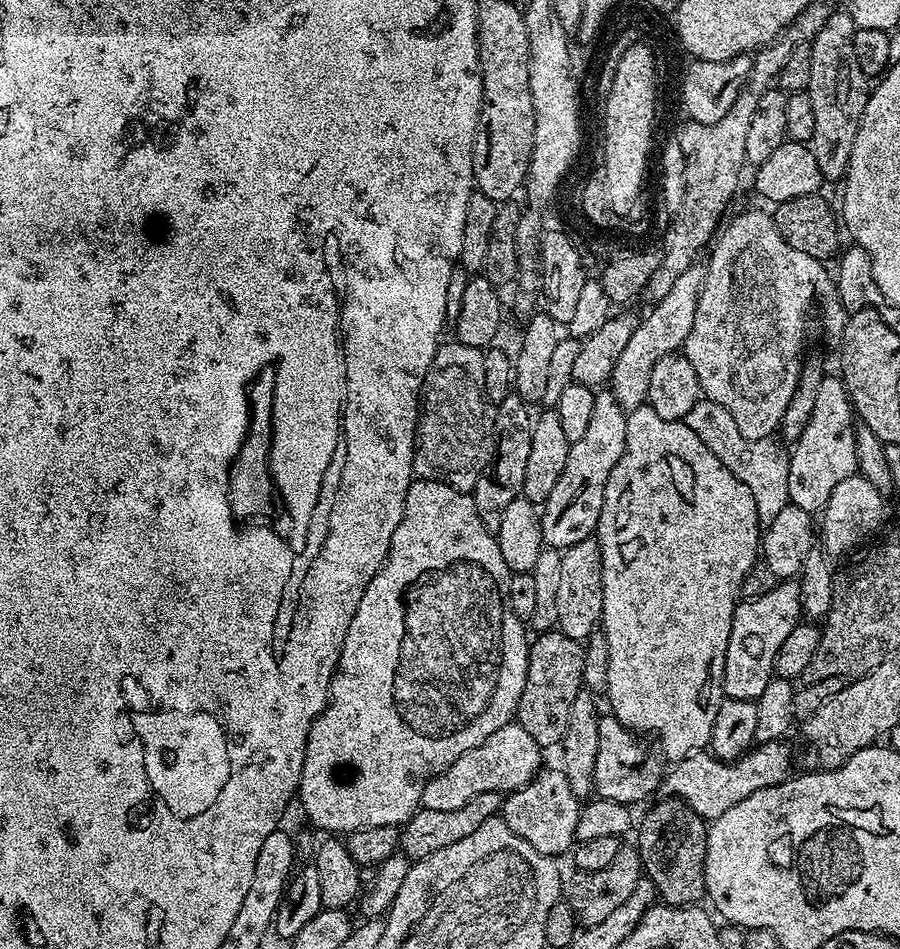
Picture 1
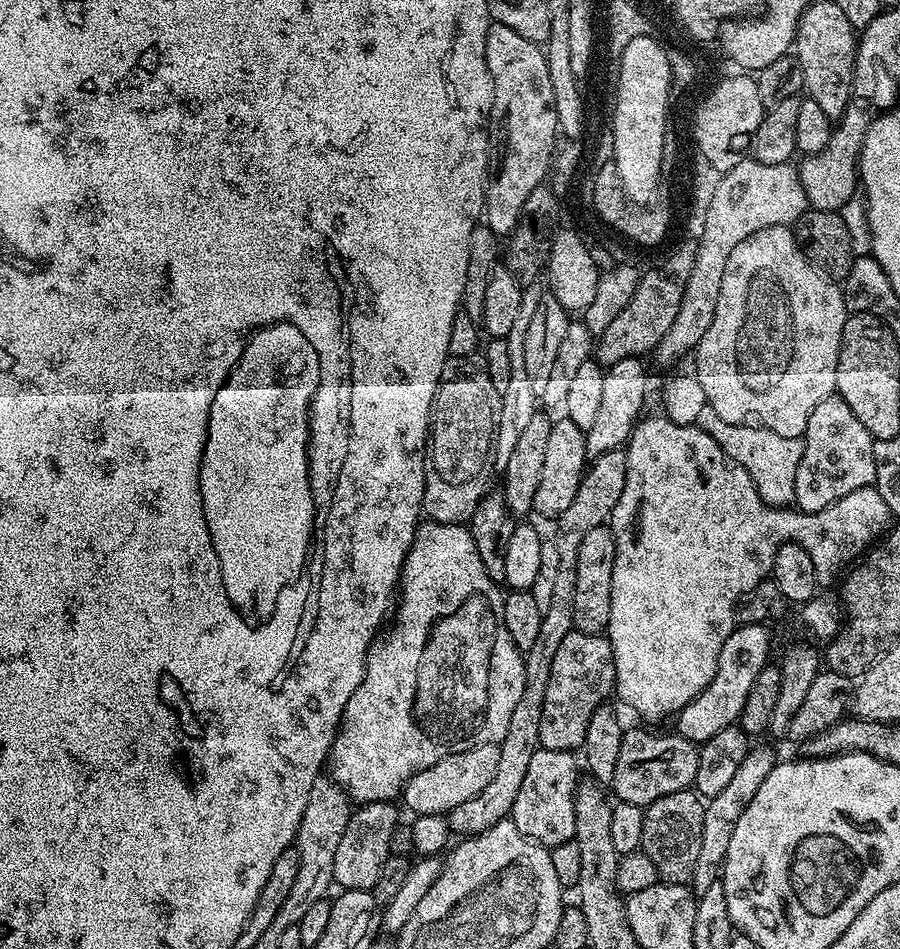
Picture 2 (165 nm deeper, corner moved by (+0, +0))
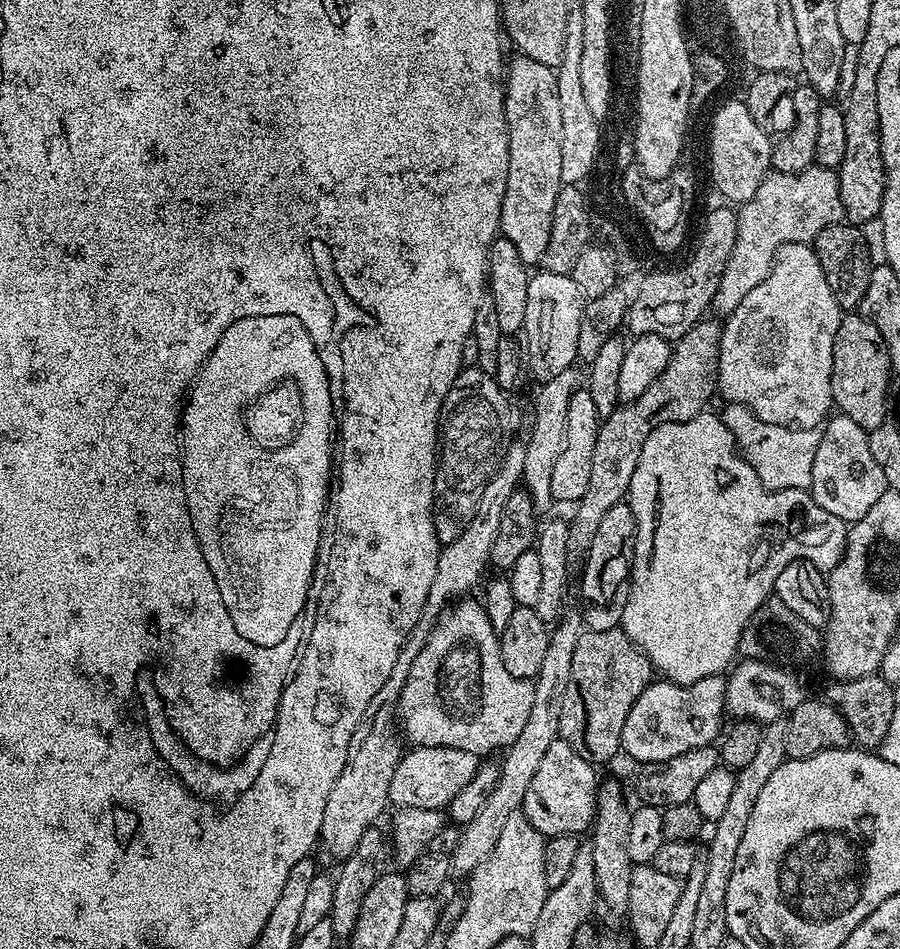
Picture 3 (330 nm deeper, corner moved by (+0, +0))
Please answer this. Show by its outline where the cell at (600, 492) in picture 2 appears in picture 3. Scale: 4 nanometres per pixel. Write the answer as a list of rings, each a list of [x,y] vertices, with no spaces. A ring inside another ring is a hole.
[[[705,318],[690,326],[690,330],[672,344],[670,362],[666,362],[666,370],[658,374],[658,379],[639,398],[634,398],[634,402],[620,404],[614,414],[601,419],[598,442],[594,442],[590,482],[586,485],[586,494],[582,494],[575,505],[576,513],[568,520],[568,550],[573,557],[580,558],[587,553],[606,510],[618,506],[627,497],[630,478],[634,478],[634,469],[638,467],[638,454],[642,454],[642,442],[646,442],[658,426],[694,418],[709,407],[708,399],[717,395],[721,327],[721,321],[716,318]]]

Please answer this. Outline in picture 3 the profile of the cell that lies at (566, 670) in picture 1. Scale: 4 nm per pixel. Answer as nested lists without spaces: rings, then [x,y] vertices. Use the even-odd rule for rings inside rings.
[[[623,627],[601,632],[585,631],[578,638],[578,646],[574,646],[570,682],[562,702],[562,739],[587,760],[614,759],[616,752],[618,756],[621,751],[620,739],[622,726],[626,726],[626,714],[630,714],[630,706],[638,702],[638,694],[642,694],[642,690],[646,690],[653,680],[652,663],[626,635]]]

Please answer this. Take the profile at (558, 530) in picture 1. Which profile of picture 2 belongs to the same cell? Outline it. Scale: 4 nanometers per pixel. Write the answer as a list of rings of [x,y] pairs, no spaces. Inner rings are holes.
[[[631,356],[622,358],[622,362],[607,365],[600,408],[596,411],[595,421],[586,434],[589,457],[595,458],[615,448],[624,448],[632,436],[632,431],[640,423],[644,395],[648,392],[648,368],[644,363],[641,357]]]

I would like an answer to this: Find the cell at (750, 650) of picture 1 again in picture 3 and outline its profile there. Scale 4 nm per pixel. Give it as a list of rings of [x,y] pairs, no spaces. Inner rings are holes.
[[[723,675],[702,678],[693,684],[673,684],[663,678],[649,684],[642,694],[638,694],[638,702],[630,706],[630,714],[626,714],[626,726],[622,726],[620,739],[623,755],[643,766],[666,762],[686,754],[691,748],[712,744],[725,727],[727,685]]]

